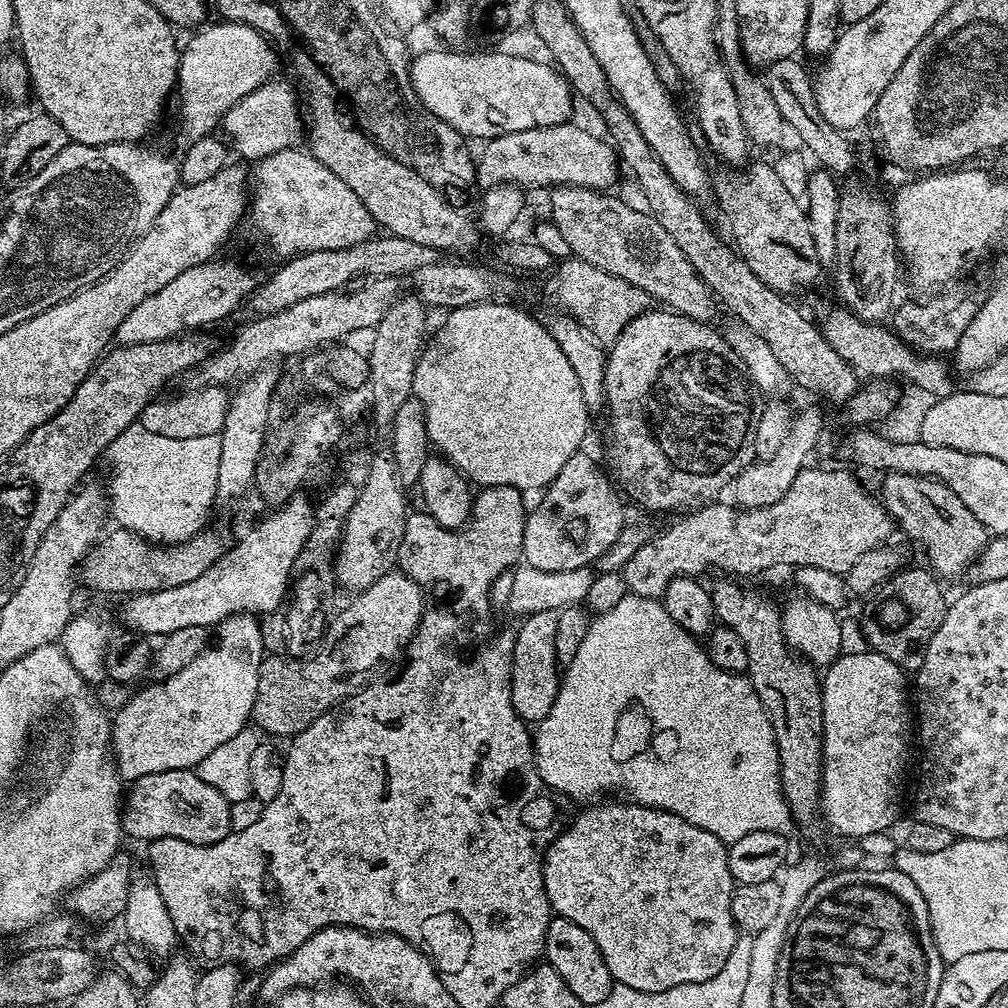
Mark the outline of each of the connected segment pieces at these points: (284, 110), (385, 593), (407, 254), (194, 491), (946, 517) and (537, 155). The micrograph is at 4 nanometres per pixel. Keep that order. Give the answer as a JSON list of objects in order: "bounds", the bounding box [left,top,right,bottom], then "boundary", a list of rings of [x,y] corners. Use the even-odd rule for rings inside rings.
[{"bounds":[222,82,306,162],"boundary":[[[266,82],[225,114],[222,132],[230,141],[237,157],[245,156],[246,159],[252,160],[251,162],[265,160],[282,150],[305,143],[306,120],[302,115],[301,101],[300,104],[296,101],[296,92],[290,85]]]},{"bounds":[253,570,426,738],"boundary":[[[398,570],[384,575],[374,586],[357,593],[351,600],[353,601],[333,618],[316,652],[307,653],[302,657],[270,654],[260,664],[253,721],[258,722],[268,733],[291,738],[304,730],[310,722],[316,721],[324,712],[331,711],[344,699],[367,688],[372,682],[370,669],[394,657],[399,651],[401,653],[411,643],[426,607],[426,598],[420,585]]]},{"bounds":[248,236,442,314],"boundary":[[[381,236],[379,239],[364,240],[352,247],[339,248],[332,251],[312,251],[300,253],[296,257],[287,259],[268,280],[254,292],[249,299],[248,306],[255,311],[254,314],[276,314],[286,308],[324,293],[341,291],[350,280],[364,275],[364,278],[380,276],[408,276],[415,274],[425,266],[441,263],[442,253],[437,248],[424,246],[410,239],[402,239],[397,236]]]},{"bounds":[106,426,222,544],"boundary":[[[139,426],[122,430],[110,442],[106,460],[112,463],[112,481],[106,485],[110,493],[110,512],[117,516],[123,527],[138,532],[153,544],[181,544],[194,534],[204,531],[209,523],[208,511],[217,503],[218,466],[222,453],[219,435],[200,438],[164,438]]]},{"bounds":[878,474,990,577],"boundary":[[[888,474],[883,477],[884,485],[878,491],[884,509],[892,516],[893,521],[913,540],[920,544],[922,551],[932,563],[931,571],[937,577],[960,576],[969,571],[980,552],[990,540],[988,529],[966,510],[962,498],[950,490],[940,480],[931,476],[897,476]]]},{"bounds":[499,122,620,192],"boundary":[[[569,122],[554,127],[536,127],[534,130],[499,136],[502,140],[528,140],[528,190],[546,190],[562,184],[603,192],[612,189],[610,187],[615,184],[620,169],[614,146],[575,124]]]}]

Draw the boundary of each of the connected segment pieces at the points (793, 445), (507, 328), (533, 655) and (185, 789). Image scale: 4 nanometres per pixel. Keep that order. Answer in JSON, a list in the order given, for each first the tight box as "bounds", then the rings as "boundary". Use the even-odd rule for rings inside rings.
[{"bounds":[718,408,825,510],"boundary":[[[804,408],[800,413],[797,411],[790,426],[790,434],[786,434],[778,454],[763,462],[747,464],[733,480],[722,486],[718,497],[719,503],[737,510],[774,506],[774,502],[783,498],[786,490],[790,490],[794,478],[798,478],[798,474],[809,463],[808,455],[811,457],[815,453],[815,443],[818,442],[818,436],[825,428],[824,416],[818,409]]]},{"bounds":[412,302,590,489],"boundary":[[[489,302],[487,304],[471,304],[469,308],[453,308],[447,313],[448,321],[431,337],[430,343],[420,353],[420,361],[414,374],[412,394],[421,400],[426,412],[426,430],[428,443],[441,457],[444,457],[468,478],[473,485],[493,488],[494,486],[510,486],[524,489],[530,486],[547,488],[552,479],[570,462],[576,452],[581,451],[584,435],[588,432],[590,413],[586,402],[582,402],[582,386],[578,386],[578,378],[574,378],[574,370],[570,362],[566,362],[566,354],[554,342],[543,323],[539,324],[528,312],[511,308],[508,302]]]},{"bounds":[512,611,562,722],"boundary":[[[555,611],[530,613],[523,622],[520,633],[515,633],[512,649],[512,705],[525,722],[539,722],[550,714],[550,706],[554,706],[562,683],[554,650],[558,615]]]},{"bounds":[122,769,233,844],"boundary":[[[191,769],[182,771],[162,771],[158,774],[143,775],[142,778],[131,783],[129,794],[127,791],[122,809],[122,828],[136,840],[147,842],[156,840],[160,836],[177,836],[191,844],[213,844],[233,831],[232,804],[218,790],[204,782]]]}]

